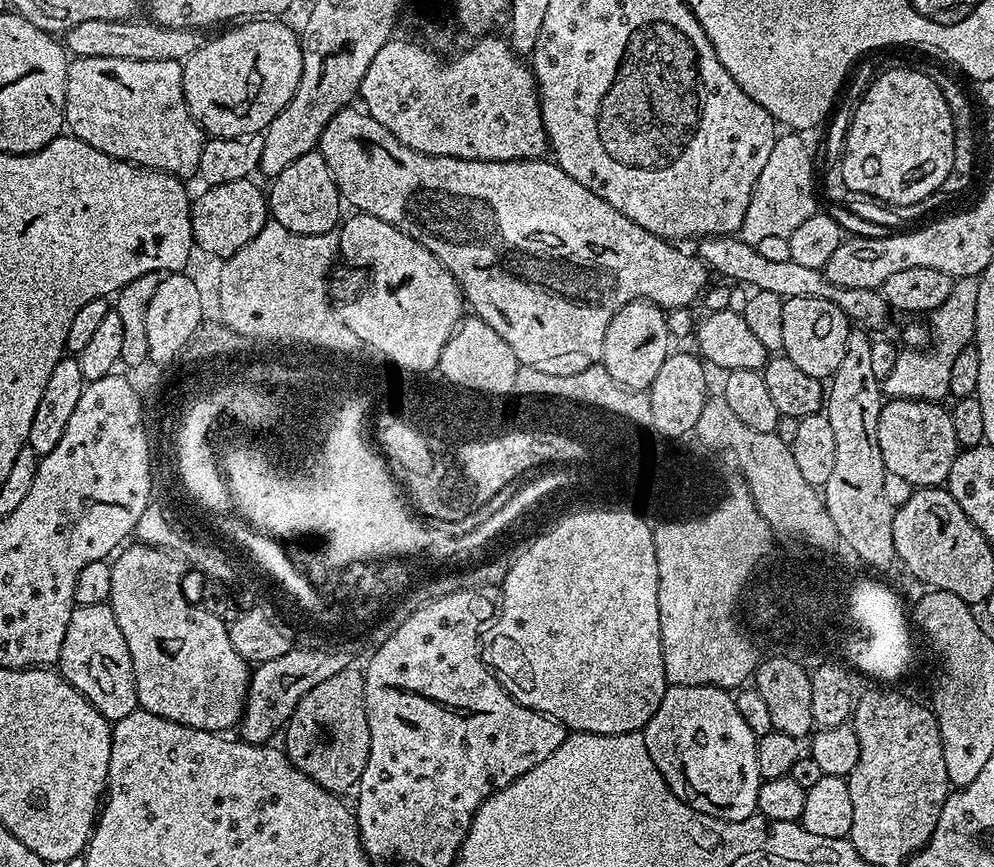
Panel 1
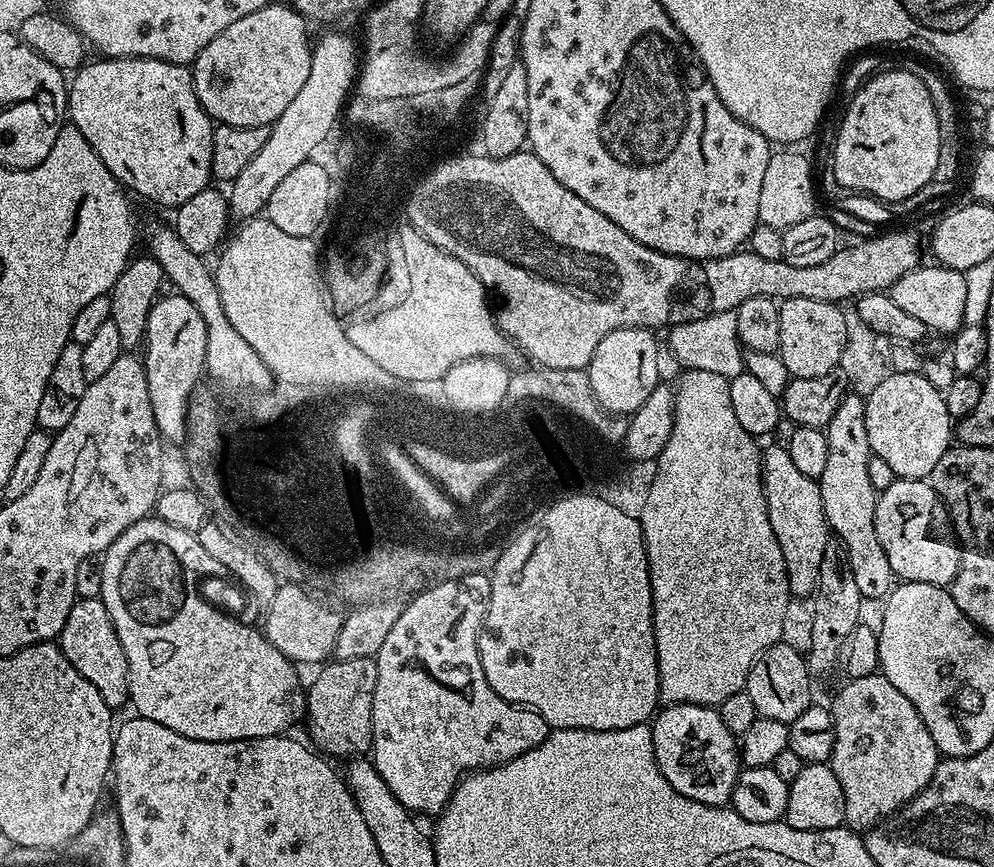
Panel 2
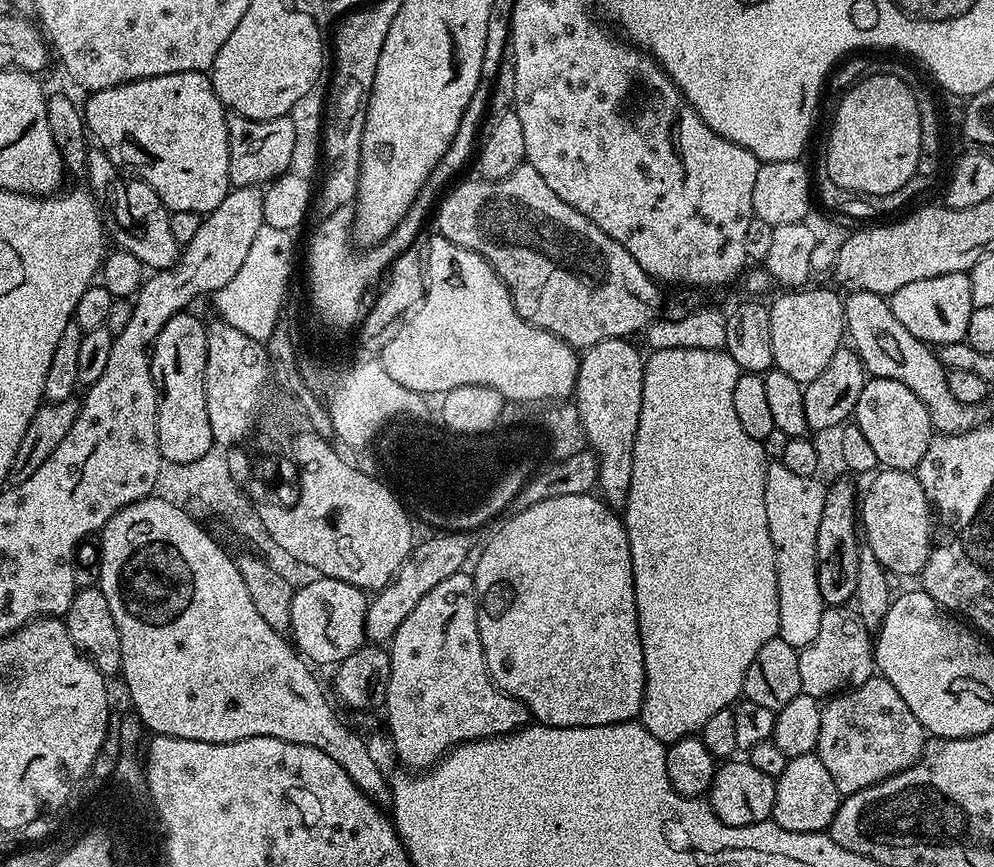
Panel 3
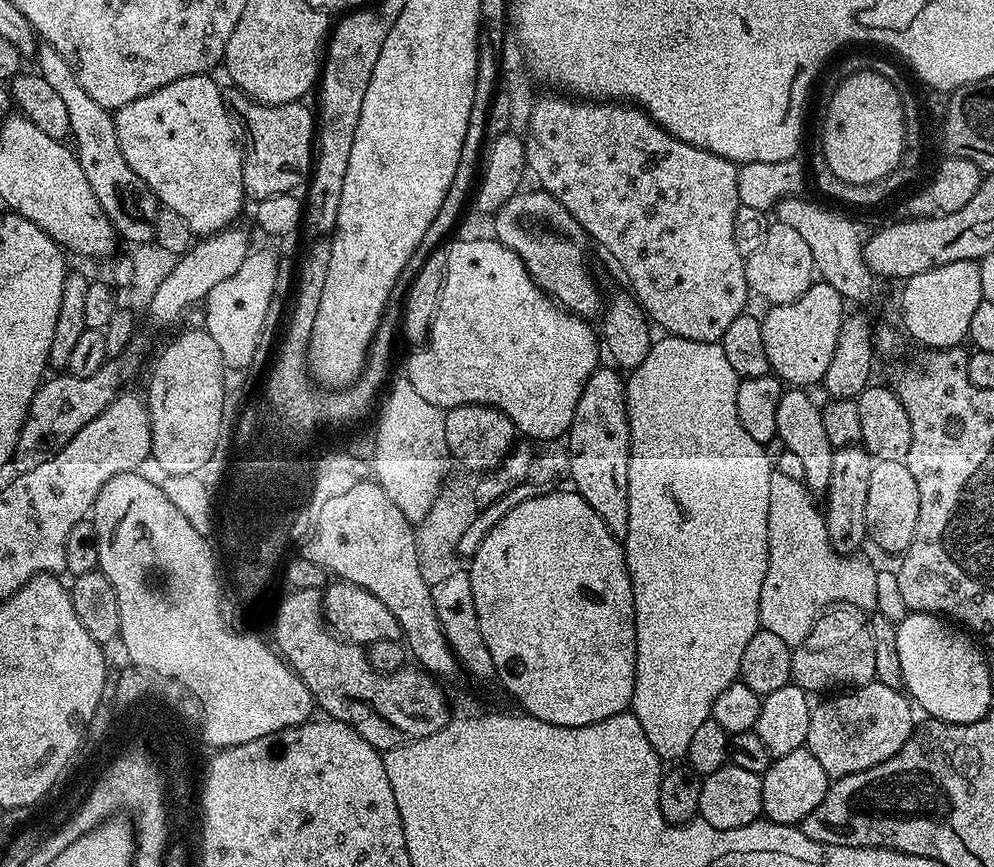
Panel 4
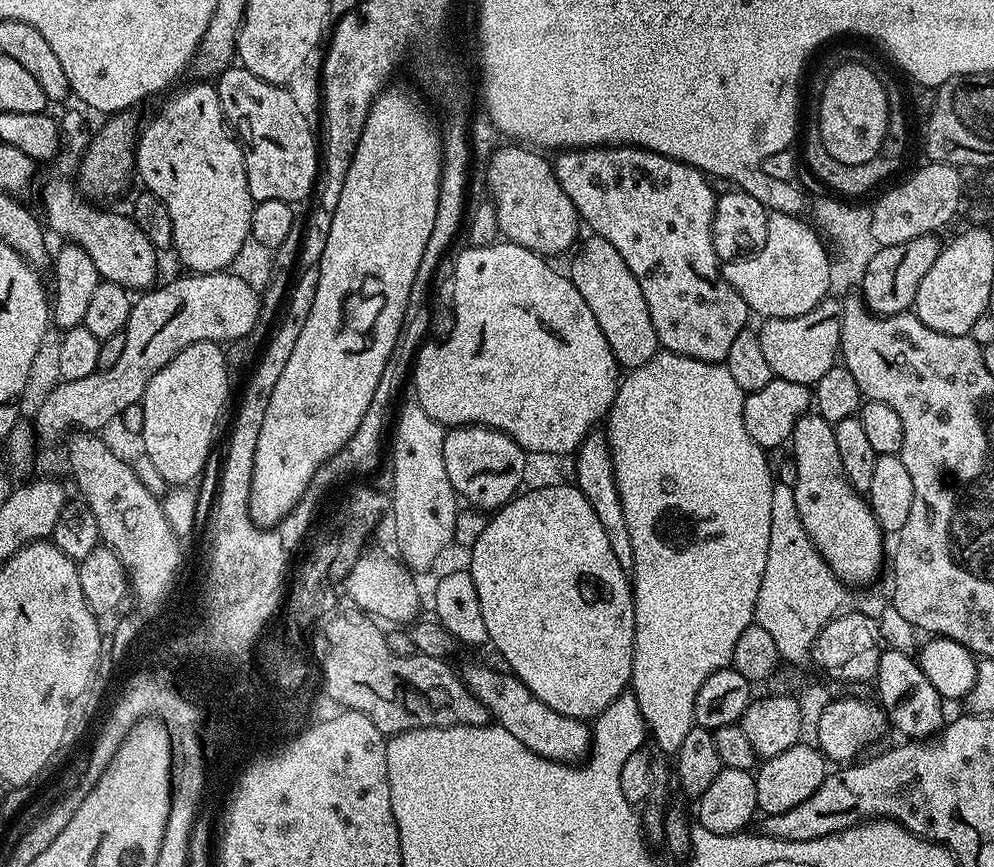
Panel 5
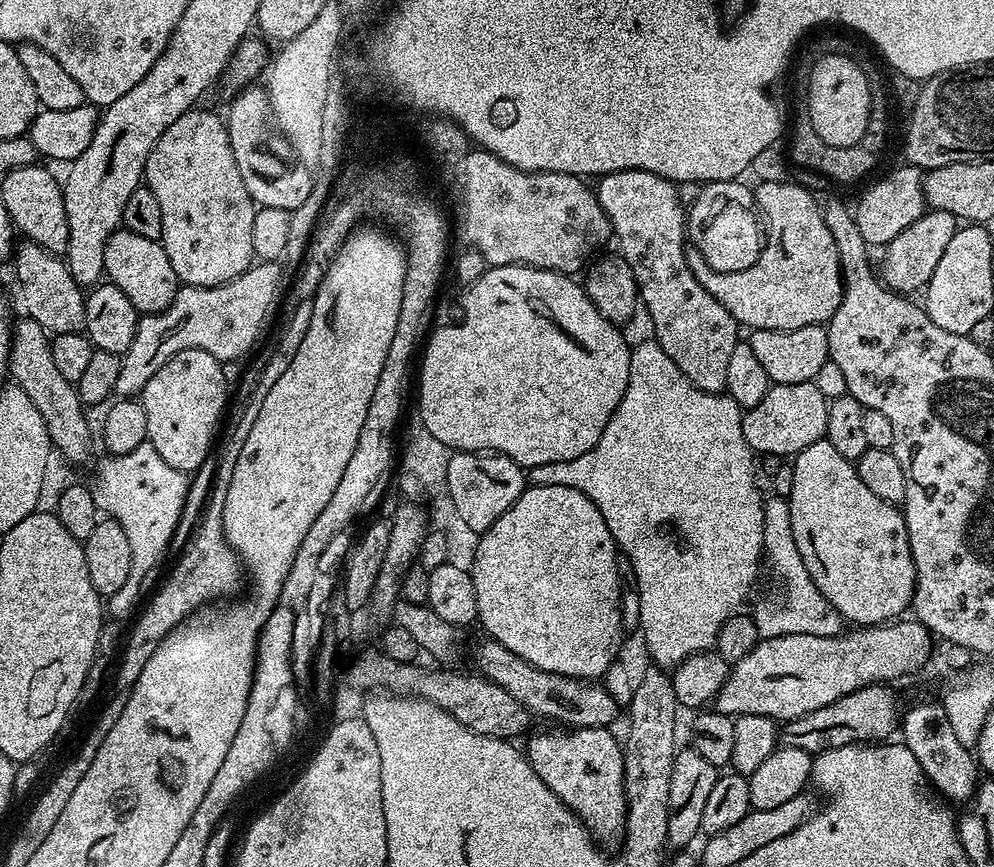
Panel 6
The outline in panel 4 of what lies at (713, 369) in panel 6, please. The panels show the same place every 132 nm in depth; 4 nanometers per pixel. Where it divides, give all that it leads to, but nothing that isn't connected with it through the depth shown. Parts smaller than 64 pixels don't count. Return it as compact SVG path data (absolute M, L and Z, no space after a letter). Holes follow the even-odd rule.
M563 95L544 96L528 112L528 136L523 137L528 172L536 175L541 189L549 192L583 227L593 241L596 240L616 259L618 267L624 271L628 284L632 287L631 295L637 304L644 309L648 320L667 335L678 338L690 338L694 342L723 341L730 322L745 311L744 303L750 297L748 279L744 269L745 256L738 250L738 242L734 242L734 218L741 208L738 198L739 167L732 161L722 158L713 152L702 150L698 146L690 146L670 135L660 124L655 124L643 108L631 102L593 102L587 98L565 98Z

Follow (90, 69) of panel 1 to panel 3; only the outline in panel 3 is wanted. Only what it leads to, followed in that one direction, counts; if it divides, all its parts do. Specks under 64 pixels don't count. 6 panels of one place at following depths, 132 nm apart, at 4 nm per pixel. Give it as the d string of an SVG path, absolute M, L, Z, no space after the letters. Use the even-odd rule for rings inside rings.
M179 72L178 74L162 74L161 76L146 78L145 80L132 80L129 84L119 84L110 90L98 90L97 92L93 92L87 99L88 101L82 104L82 111L84 113L84 123L87 131L90 133L91 139L95 141L99 148L102 149L121 170L131 174L137 180L145 180L146 183L156 191L158 198L162 198L162 202L168 208L169 213L199 212L201 214L207 214L215 210L218 206L218 202L222 202L222 198L226 198L226 194L230 190L228 182L228 175L230 174L228 116L226 115L223 102L218 98L218 94L214 90L211 79L209 79L205 73Z

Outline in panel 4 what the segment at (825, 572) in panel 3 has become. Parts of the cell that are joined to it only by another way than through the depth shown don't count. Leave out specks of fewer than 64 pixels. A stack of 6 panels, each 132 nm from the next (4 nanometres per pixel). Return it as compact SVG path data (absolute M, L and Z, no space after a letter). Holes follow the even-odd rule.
M851 444L845 448L838 448L833 451L832 461L830 462L830 482L826 489L828 501L823 501L822 511L826 530L830 538L830 546L840 556L851 556L861 551L860 547L868 540L866 530L866 497L870 491L870 470L874 463L874 457L868 453L860 444Z

